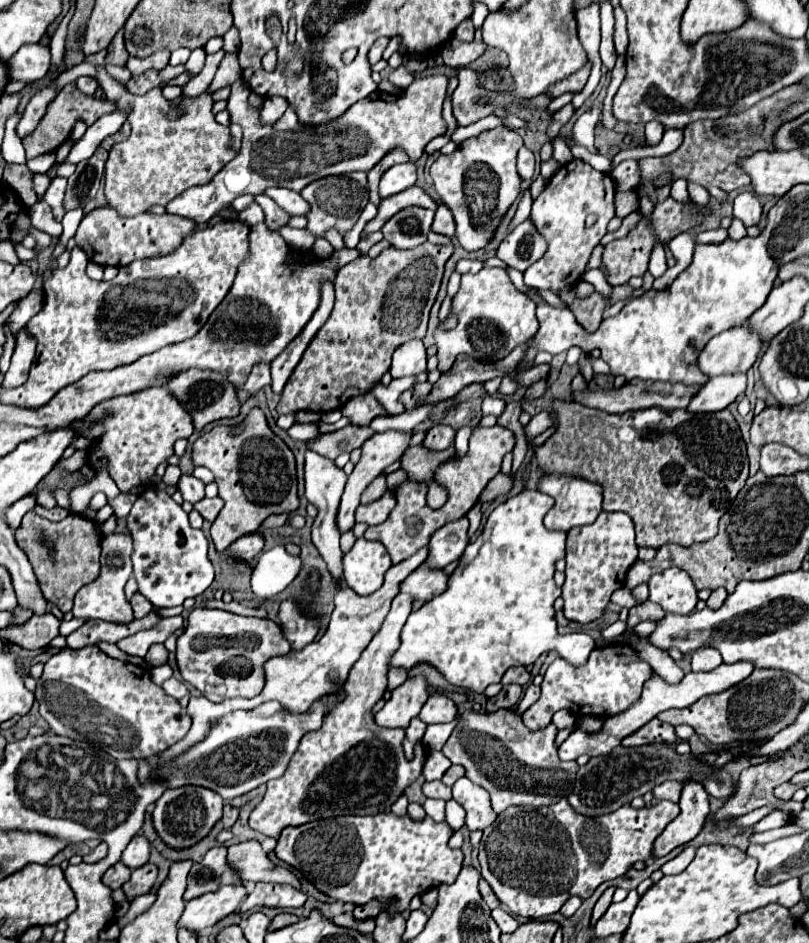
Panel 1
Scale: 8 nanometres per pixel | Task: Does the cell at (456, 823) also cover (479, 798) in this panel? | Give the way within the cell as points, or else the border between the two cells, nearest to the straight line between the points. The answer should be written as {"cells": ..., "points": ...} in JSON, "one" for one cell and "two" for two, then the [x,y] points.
{"cells":"two","points":[[452,798],[455,801],[457,801],[458,804],[461,804],[462,808],[465,808],[465,824]]}

